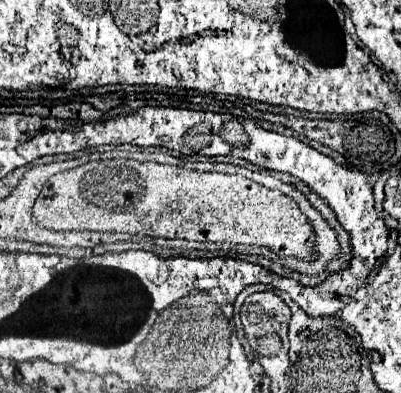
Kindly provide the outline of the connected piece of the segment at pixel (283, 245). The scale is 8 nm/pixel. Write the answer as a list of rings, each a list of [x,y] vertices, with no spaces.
[[[134,159],[88,161],[76,169],[50,177],[44,183],[32,211],[34,219],[42,227],[56,231],[122,231],[130,235],[142,233],[164,239],[180,237],[192,241],[230,241],[242,245],[264,245],[284,257],[296,255],[310,259],[314,255],[314,231],[300,213],[296,201],[242,175],[188,171],[176,165],[140,163]]]

